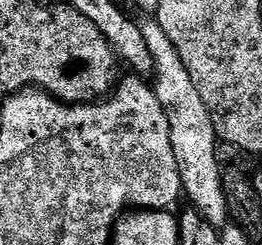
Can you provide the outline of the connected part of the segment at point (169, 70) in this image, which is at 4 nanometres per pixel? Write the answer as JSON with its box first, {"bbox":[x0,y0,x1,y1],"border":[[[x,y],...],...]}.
{"bbox":[141,21,228,229],"border":[[[156,21],[143,22],[141,28],[144,40],[148,43],[148,52],[152,53],[155,69],[152,86],[160,105],[164,109],[164,117],[168,117],[168,129],[172,133],[172,153],[176,153],[176,165],[180,169],[180,181],[185,198],[190,198],[189,206],[199,211],[213,227],[219,229],[227,226],[228,212],[226,198],[222,188],[223,164],[218,164],[218,147],[220,140],[212,125],[212,113],[204,101],[200,101],[200,93],[196,93],[196,85],[192,85],[192,77],[188,77],[188,69],[180,61],[172,41],[168,41],[168,33],[160,29]]]}

